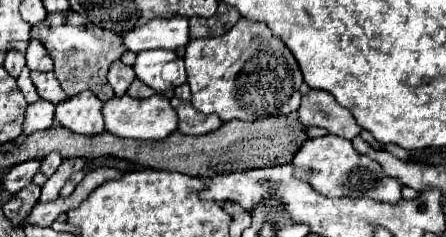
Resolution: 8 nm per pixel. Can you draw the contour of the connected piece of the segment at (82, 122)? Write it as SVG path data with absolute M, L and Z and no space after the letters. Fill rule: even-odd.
M84 90L68 100L62 100L56 106L56 120L60 126L76 134L94 136L104 130L100 108L102 108L102 100L96 98L92 92Z

